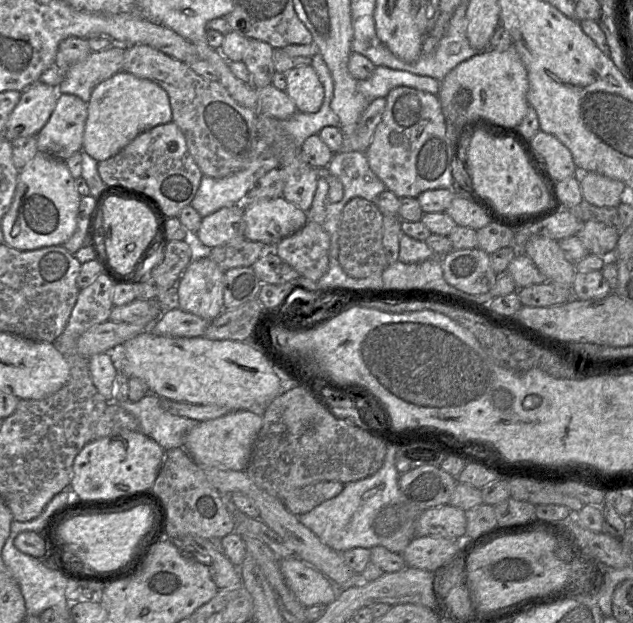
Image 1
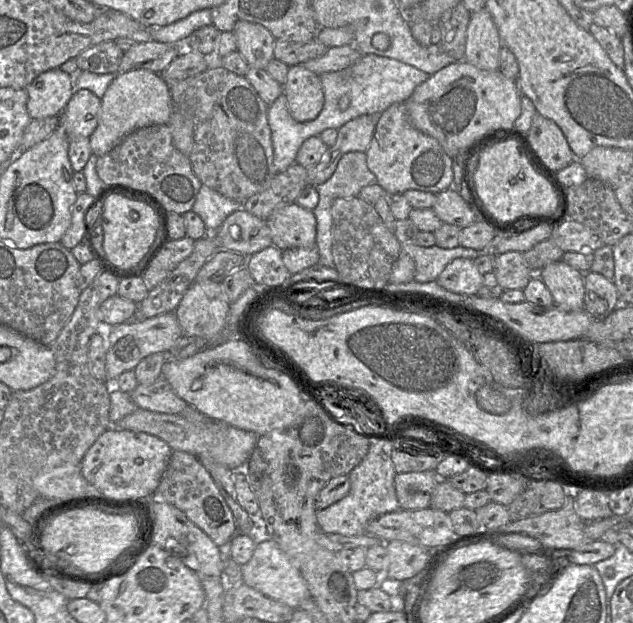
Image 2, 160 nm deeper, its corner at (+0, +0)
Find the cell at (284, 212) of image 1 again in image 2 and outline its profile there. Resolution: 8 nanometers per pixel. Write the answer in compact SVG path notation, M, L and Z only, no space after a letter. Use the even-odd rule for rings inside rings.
M292 203L274 210L266 221L272 246L281 251L316 246L316 219L312 211Z

